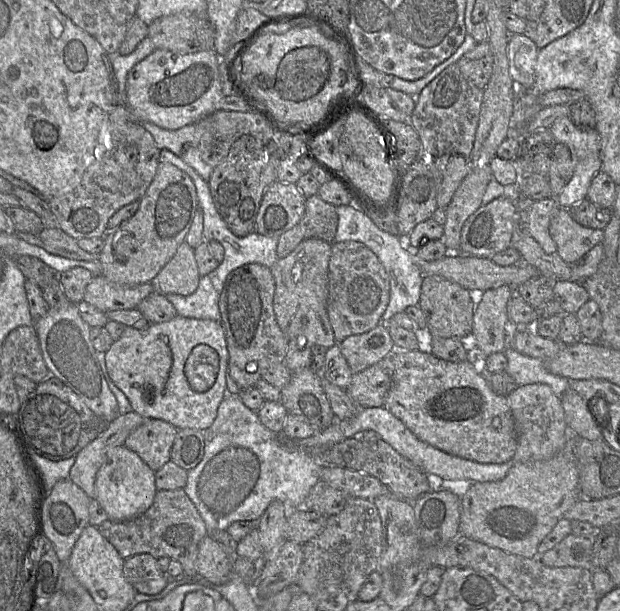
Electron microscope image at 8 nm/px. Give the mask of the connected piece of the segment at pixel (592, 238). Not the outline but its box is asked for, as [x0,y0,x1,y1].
[550,207,604,264]

